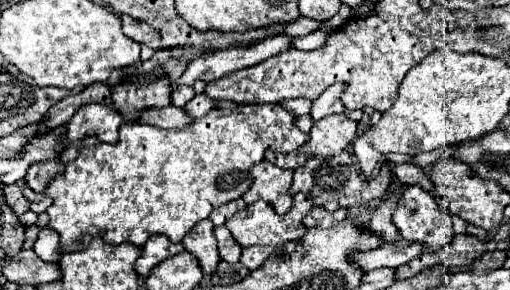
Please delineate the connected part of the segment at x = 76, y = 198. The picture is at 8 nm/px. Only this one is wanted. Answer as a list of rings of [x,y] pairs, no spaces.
[[[278,104],[264,106],[236,106],[232,110],[216,108],[202,118],[196,118],[190,128],[184,130],[162,130],[146,124],[122,124],[118,144],[102,144],[96,138],[86,138],[78,158],[66,164],[66,170],[56,176],[48,188],[46,196],[52,198],[52,206],[46,210],[50,216],[48,228],[60,236],[60,254],[88,247],[93,239],[91,234],[99,234],[108,244],[132,242],[134,246],[144,246],[154,234],[164,234],[170,242],[182,242],[190,228],[208,218],[210,212],[230,200],[238,200],[246,188],[250,188],[248,170],[264,160],[264,152],[272,148],[274,152],[294,152],[306,144],[308,134],[294,126],[296,116]]]

